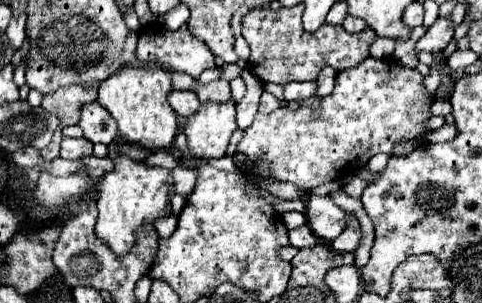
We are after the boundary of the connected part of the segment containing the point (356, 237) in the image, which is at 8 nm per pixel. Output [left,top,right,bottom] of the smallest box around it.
[331,214,361,252]

